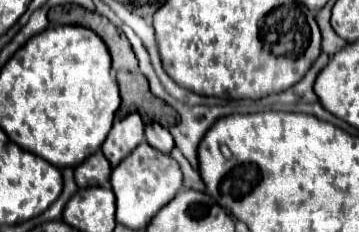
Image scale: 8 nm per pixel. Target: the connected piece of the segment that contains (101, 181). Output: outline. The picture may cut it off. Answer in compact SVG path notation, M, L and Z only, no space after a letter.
M102 152L88 156L80 166L74 168L74 180L78 188L86 186L110 186L110 162Z

